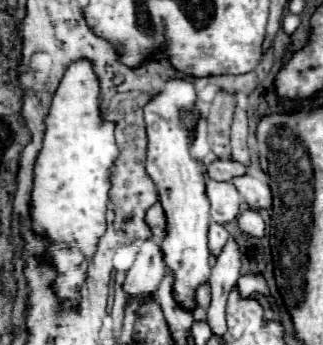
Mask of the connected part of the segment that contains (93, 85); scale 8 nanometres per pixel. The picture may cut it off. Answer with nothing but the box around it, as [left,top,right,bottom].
[31,60,119,310]

